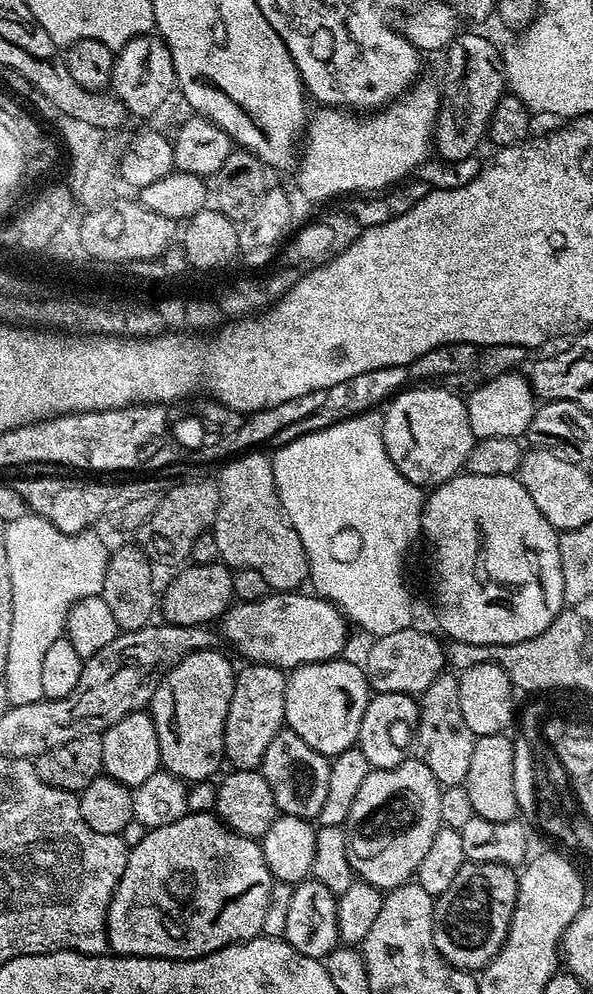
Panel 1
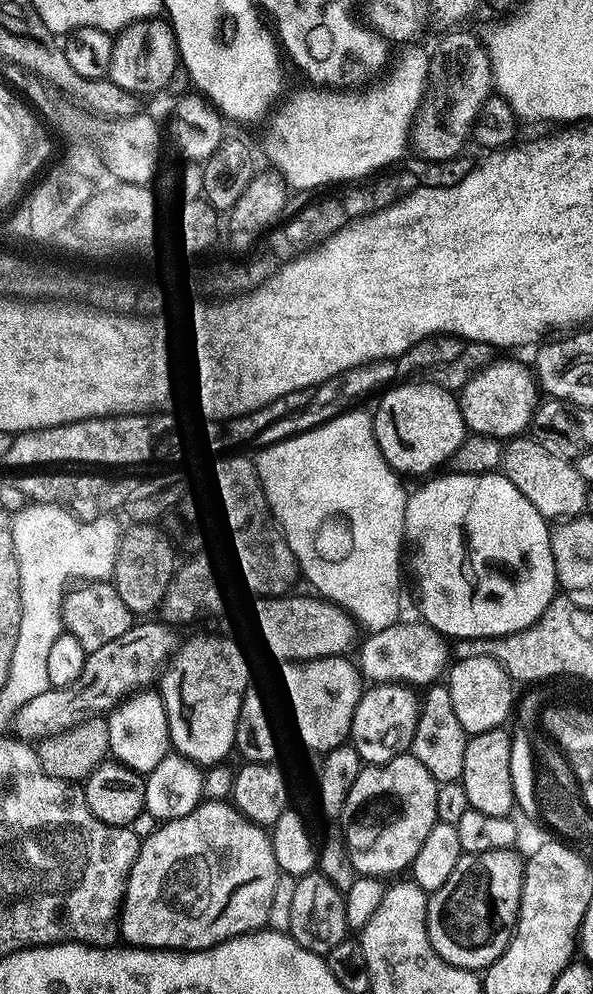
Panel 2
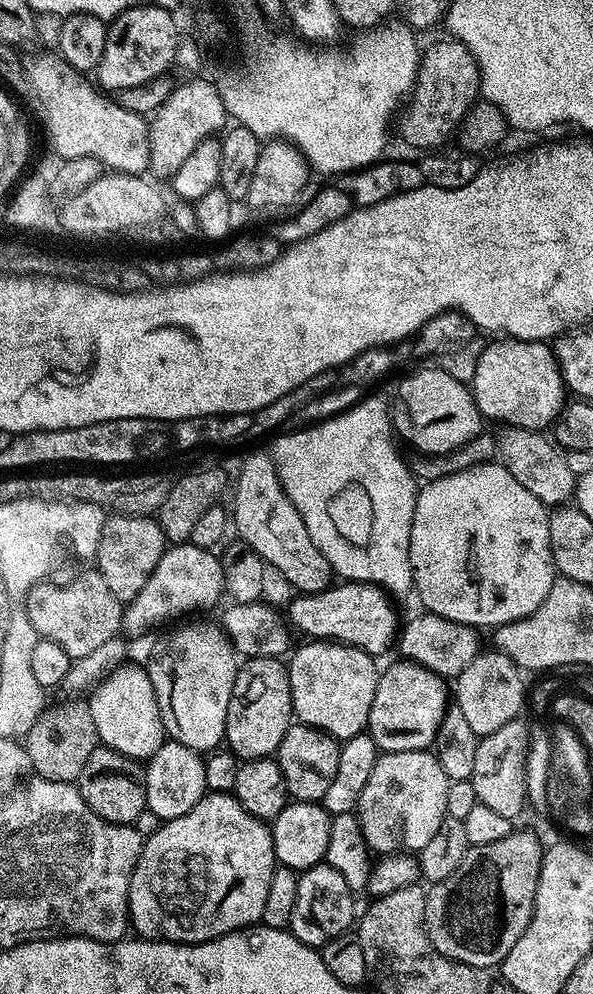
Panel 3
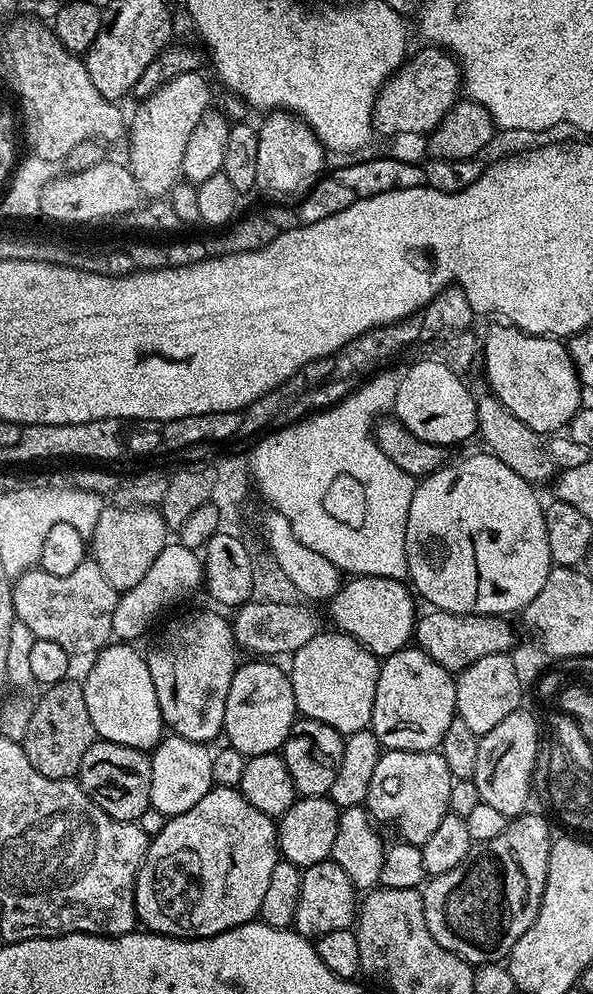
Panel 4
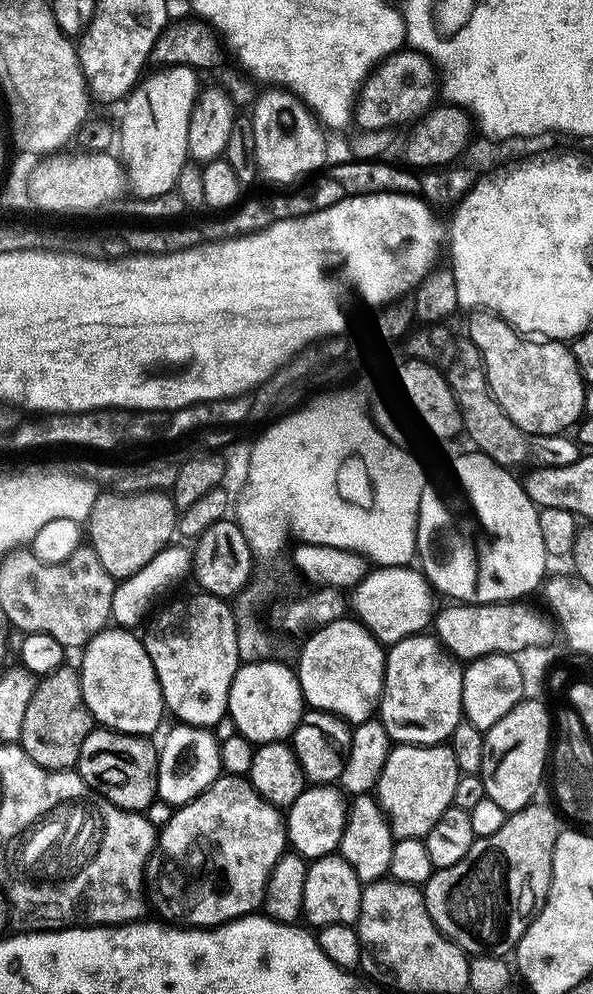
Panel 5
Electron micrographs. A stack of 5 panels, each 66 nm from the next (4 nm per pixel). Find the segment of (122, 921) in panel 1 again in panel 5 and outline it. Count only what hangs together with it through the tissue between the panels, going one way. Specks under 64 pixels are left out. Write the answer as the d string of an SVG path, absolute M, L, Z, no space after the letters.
M221 774L198 798L181 804L158 832L160 873L150 900L160 911L159 919L173 926L216 928L243 916L253 915L264 903L270 870L286 851L286 820L281 809L266 802L243 776Z

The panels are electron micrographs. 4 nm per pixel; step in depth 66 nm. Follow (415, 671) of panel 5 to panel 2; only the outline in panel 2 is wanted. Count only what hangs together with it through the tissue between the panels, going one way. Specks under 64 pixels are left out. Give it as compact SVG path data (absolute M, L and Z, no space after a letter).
M378 684L369 687L361 696L356 707L355 722L352 724L351 739L357 740L357 745L365 744L365 748L362 748L365 765L385 764L413 747L416 728L420 722L422 700L412 692L415 691L406 684Z

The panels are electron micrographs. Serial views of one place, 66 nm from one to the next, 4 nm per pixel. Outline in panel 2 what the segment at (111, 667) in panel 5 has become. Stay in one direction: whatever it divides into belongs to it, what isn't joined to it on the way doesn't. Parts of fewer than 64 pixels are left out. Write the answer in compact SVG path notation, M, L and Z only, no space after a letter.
M141 690L132 693L131 696L120 701L106 716L108 722L108 746L111 755L119 763L131 768L133 772L147 774L162 762L164 756L169 755L170 741L168 739L168 723L166 722L166 712L164 703L160 701L159 695L152 690Z

